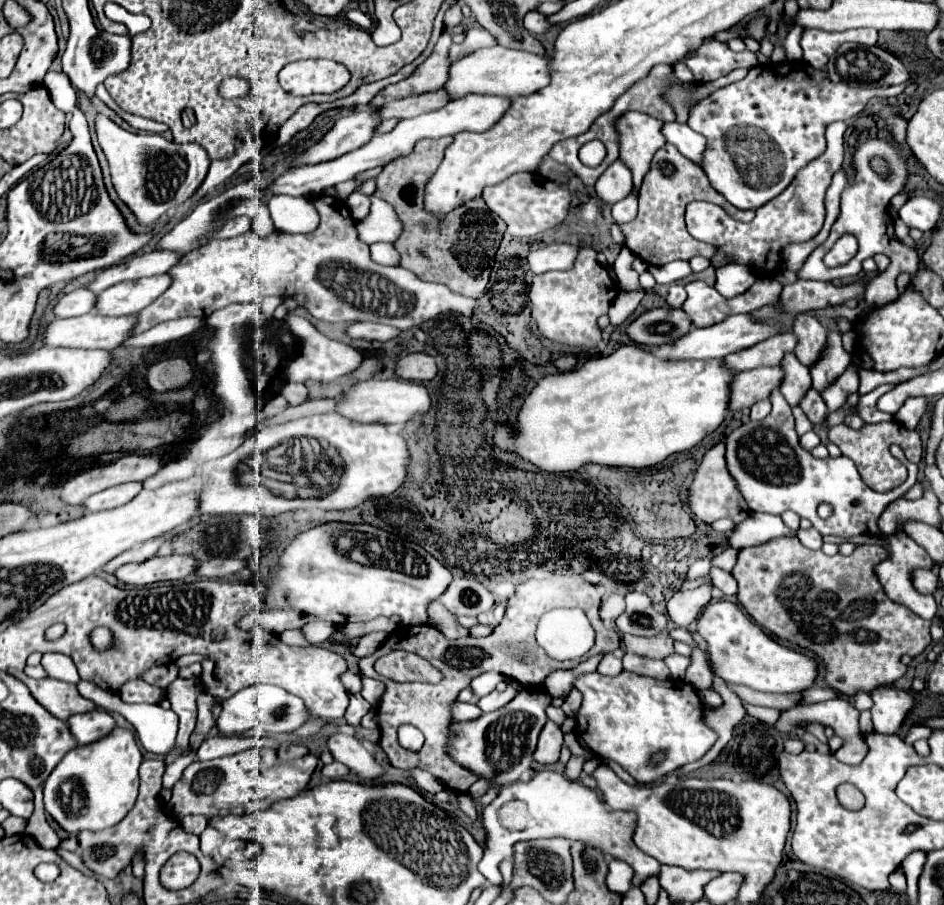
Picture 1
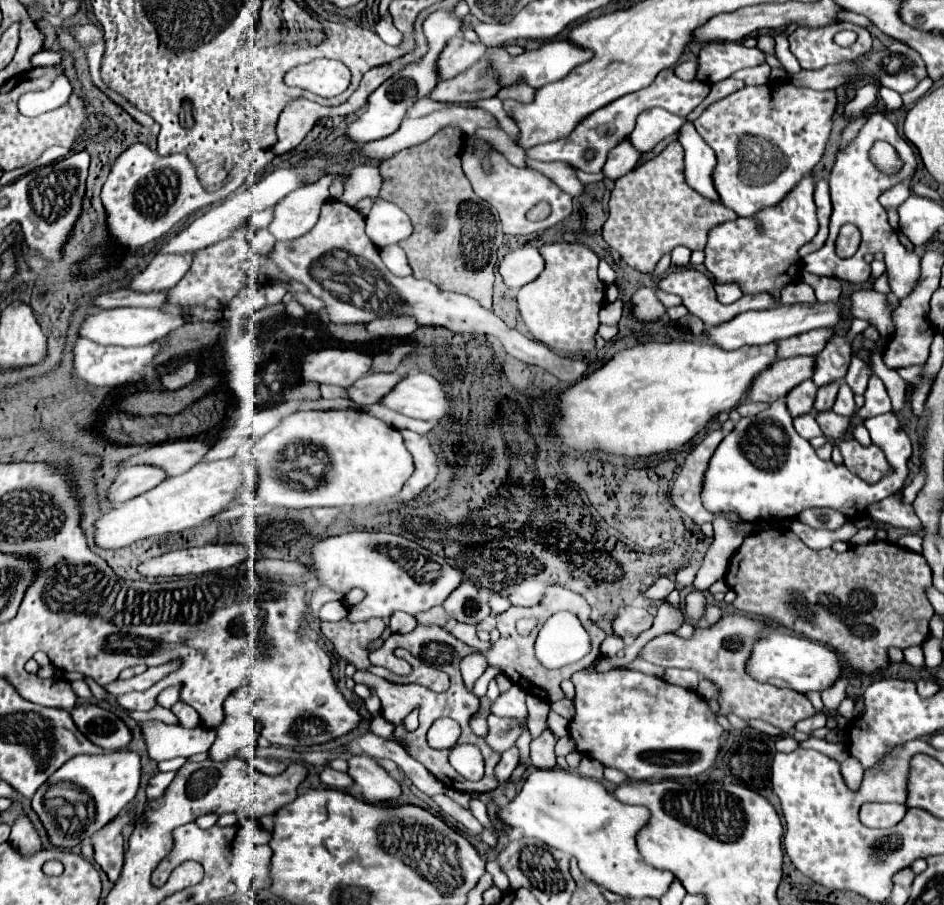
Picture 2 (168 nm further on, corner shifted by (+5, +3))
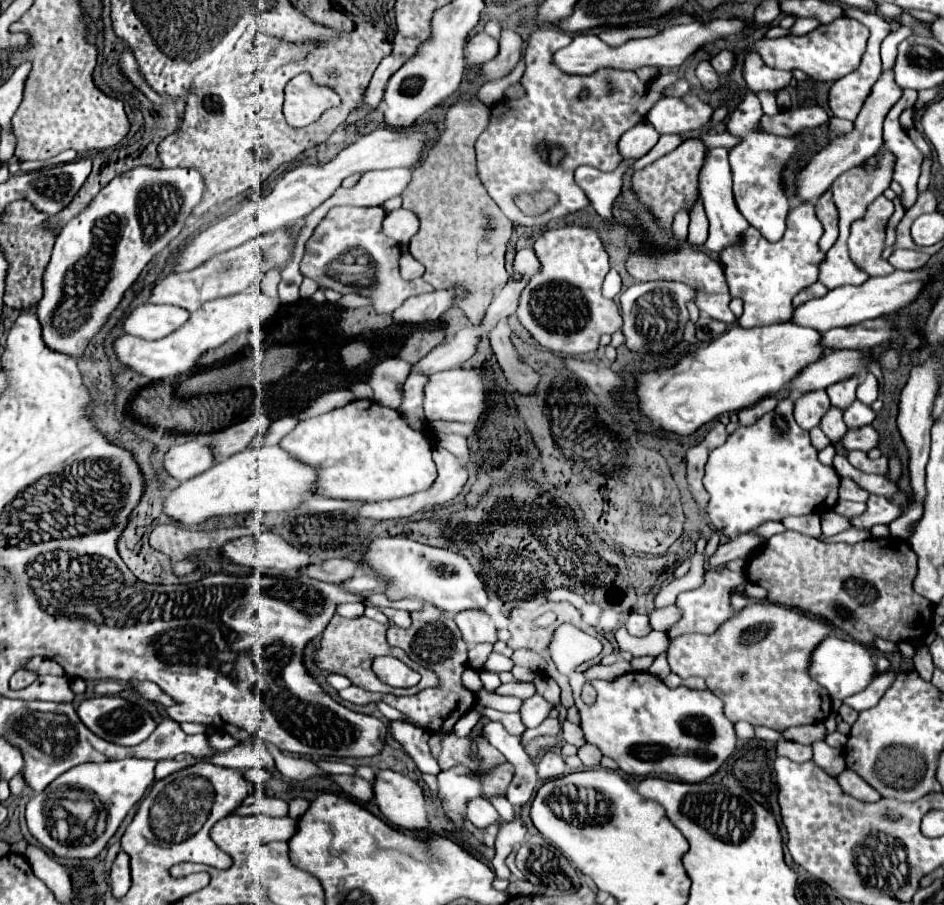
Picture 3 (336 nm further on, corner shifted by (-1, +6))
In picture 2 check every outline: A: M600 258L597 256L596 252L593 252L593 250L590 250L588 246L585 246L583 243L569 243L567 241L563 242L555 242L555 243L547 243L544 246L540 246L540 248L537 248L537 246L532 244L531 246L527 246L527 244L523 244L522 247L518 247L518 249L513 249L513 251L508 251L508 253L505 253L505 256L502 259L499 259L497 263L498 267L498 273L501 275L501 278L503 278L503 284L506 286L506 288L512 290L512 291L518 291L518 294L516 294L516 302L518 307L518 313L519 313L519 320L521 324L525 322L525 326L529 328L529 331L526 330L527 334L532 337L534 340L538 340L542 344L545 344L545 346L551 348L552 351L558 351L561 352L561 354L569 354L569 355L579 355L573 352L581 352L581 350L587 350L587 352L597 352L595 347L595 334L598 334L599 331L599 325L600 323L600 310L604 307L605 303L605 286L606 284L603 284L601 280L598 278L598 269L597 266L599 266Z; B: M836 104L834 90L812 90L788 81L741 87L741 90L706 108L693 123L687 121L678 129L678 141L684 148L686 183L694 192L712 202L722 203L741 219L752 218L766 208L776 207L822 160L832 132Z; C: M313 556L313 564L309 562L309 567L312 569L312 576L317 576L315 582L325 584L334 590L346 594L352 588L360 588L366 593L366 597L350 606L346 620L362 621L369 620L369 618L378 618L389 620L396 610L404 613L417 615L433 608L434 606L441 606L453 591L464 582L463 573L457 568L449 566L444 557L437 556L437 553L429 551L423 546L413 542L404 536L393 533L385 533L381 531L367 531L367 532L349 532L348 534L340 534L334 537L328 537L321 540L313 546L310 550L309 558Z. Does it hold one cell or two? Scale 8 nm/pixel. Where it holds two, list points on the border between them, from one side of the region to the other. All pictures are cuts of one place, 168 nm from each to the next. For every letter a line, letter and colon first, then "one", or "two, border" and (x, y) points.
A: two, border (538, 248), (538, 252), (544, 262), (543, 269), (537, 277), (525, 283), (518, 291)
B: two, border (693, 123), (697, 133), (715, 154), (716, 164), (712, 179), (720, 202)
C: one

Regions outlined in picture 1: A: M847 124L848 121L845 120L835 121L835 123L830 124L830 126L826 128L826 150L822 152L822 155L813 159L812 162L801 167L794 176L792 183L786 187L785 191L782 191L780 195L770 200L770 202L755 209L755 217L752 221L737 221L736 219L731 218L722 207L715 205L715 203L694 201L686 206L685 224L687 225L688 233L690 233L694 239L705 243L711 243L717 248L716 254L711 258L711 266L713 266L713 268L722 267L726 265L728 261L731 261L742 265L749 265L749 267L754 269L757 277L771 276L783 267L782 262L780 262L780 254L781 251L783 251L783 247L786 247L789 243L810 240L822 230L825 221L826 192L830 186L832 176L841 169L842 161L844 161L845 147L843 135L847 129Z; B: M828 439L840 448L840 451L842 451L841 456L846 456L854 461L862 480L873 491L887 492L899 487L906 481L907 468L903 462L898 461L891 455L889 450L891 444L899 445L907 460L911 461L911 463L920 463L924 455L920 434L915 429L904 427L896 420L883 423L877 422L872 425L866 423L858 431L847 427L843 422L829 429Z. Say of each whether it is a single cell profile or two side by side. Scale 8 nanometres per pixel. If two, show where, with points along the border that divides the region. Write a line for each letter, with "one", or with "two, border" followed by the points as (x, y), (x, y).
A: one
B: one

